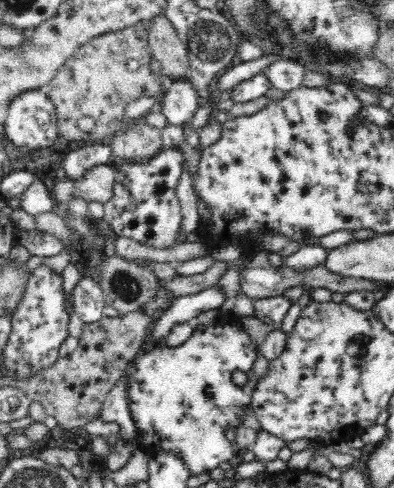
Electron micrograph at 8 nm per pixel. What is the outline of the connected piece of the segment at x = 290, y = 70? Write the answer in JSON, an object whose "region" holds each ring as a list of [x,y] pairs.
{"region":[[[280,59],[265,68],[263,74],[270,80],[272,88],[289,92],[302,87],[302,81],[306,75],[303,61]]]}

